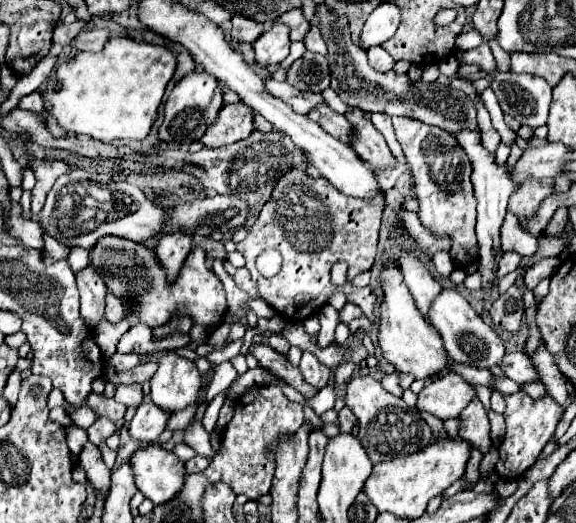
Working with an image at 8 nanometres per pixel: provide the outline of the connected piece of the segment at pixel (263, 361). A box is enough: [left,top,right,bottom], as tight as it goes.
[249,343,319,399]

